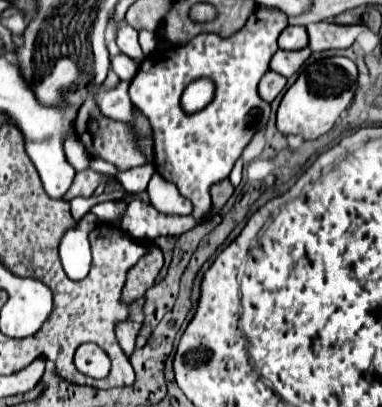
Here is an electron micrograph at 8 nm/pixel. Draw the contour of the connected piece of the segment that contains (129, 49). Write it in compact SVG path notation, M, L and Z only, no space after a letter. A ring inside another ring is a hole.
M123 23L119 27L119 31L117 31L117 45L119 45L119 49L127 57L131 57L135 63L141 63L141 59L145 59L145 53L141 51L141 45L139 45L137 39L139 39L139 33L131 25Z

